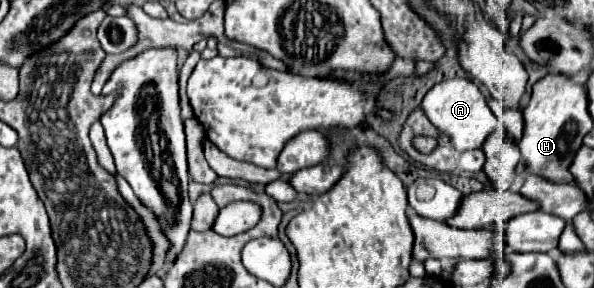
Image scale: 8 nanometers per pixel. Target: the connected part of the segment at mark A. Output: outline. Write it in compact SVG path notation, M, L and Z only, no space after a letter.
M452 78L452 80L444 80L444 82L436 84L422 100L422 110L426 112L430 122L438 124L438 128L442 128L442 132L446 132L446 136L450 136L450 140L454 140L454 148L460 152L482 148L486 138L492 132L500 130L498 118L486 104L484 96L476 88L476 84L470 82L470 78Z

